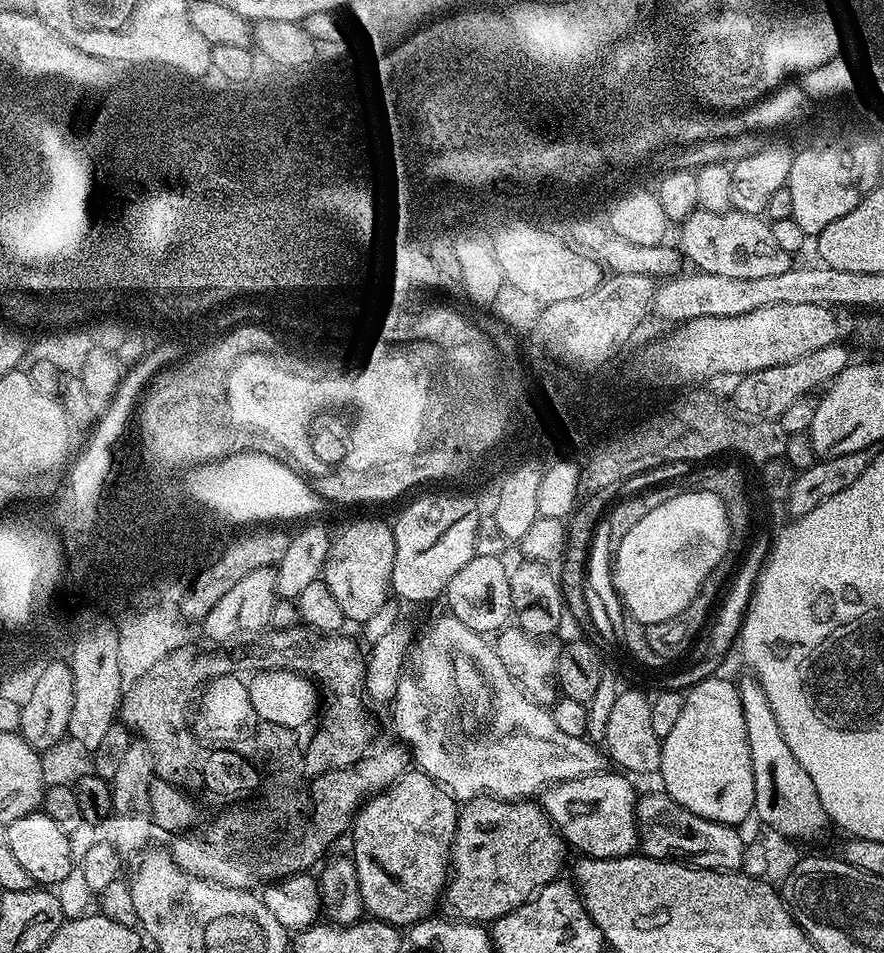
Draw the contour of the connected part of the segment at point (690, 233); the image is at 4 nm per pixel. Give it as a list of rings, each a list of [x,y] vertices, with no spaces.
[[[727,210],[728,212],[691,212],[679,225],[680,244],[679,251],[683,259],[692,263],[693,269],[722,274],[722,278],[767,278],[773,274],[786,274],[786,270],[794,267],[793,253],[782,250],[778,242],[774,242],[771,223],[763,215],[751,216],[745,212]]]

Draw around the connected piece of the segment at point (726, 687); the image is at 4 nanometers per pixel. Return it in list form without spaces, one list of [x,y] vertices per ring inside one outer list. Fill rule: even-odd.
[[[711,676],[687,689],[678,723],[662,738],[658,779],[664,783],[663,791],[690,814],[740,826],[756,807],[754,770],[750,766],[750,742],[746,742],[740,689],[722,677]]]

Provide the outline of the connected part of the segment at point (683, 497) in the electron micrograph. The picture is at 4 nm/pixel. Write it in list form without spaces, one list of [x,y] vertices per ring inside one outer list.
[[[703,490],[677,491],[662,506],[654,506],[622,538],[614,553],[613,586],[623,604],[623,611],[640,625],[664,623],[686,609],[699,593],[710,574],[728,552],[729,527],[723,503]]]

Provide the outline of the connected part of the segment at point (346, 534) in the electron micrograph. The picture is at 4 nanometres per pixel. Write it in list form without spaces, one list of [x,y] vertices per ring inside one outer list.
[[[356,520],[331,541],[322,579],[330,594],[342,606],[345,621],[363,622],[373,617],[390,599],[394,570],[394,534],[392,524],[380,520]]]

